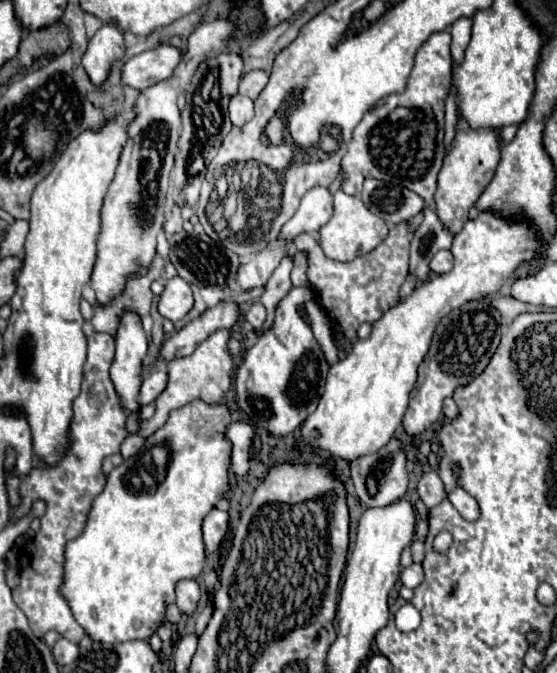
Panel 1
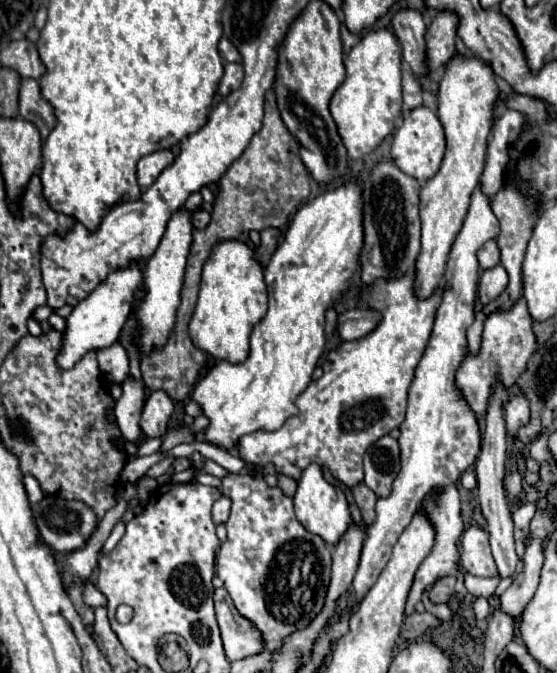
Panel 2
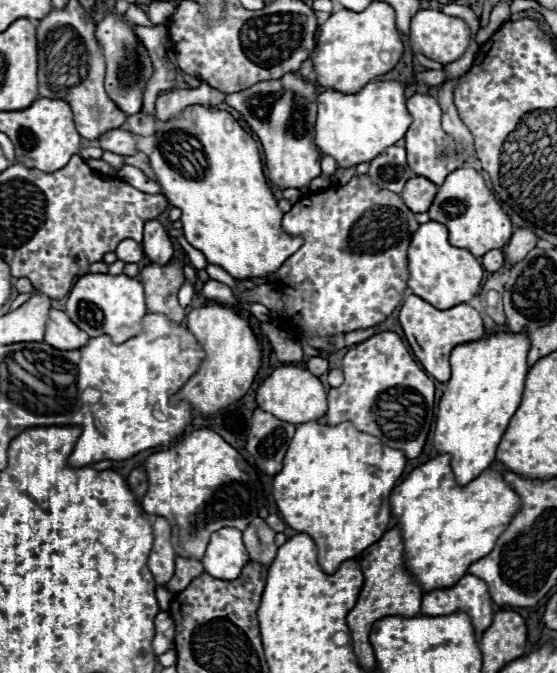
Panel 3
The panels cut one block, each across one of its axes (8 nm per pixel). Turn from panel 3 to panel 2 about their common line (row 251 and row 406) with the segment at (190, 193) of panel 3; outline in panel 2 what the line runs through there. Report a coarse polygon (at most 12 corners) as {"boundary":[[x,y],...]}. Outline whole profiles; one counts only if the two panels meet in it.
{"boundary":[[352,180],[304,204],[266,266],[268,312],[240,364],[192,400],[204,436],[296,416],[324,312],[362,250]]}

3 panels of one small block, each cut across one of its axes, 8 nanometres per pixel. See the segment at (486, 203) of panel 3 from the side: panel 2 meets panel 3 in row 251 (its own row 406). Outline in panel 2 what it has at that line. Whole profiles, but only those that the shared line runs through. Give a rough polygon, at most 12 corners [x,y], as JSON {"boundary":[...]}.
{"boundary":[[524,296],[484,322],[456,388],[484,418],[488,388],[508,388],[538,348]]}

